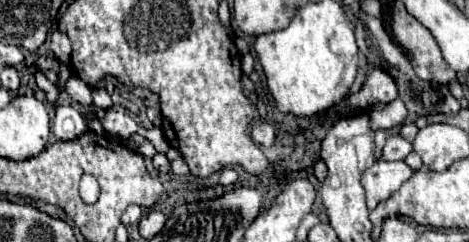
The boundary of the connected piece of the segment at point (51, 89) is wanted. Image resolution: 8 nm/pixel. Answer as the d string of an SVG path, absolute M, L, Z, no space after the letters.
M41 72L39 74L35 74L35 78L37 78L37 84L39 84L39 88L45 92L45 96L47 96L47 100L49 102L55 102L57 100L57 96L59 96L59 90L57 90L57 86L55 84L51 84Z

